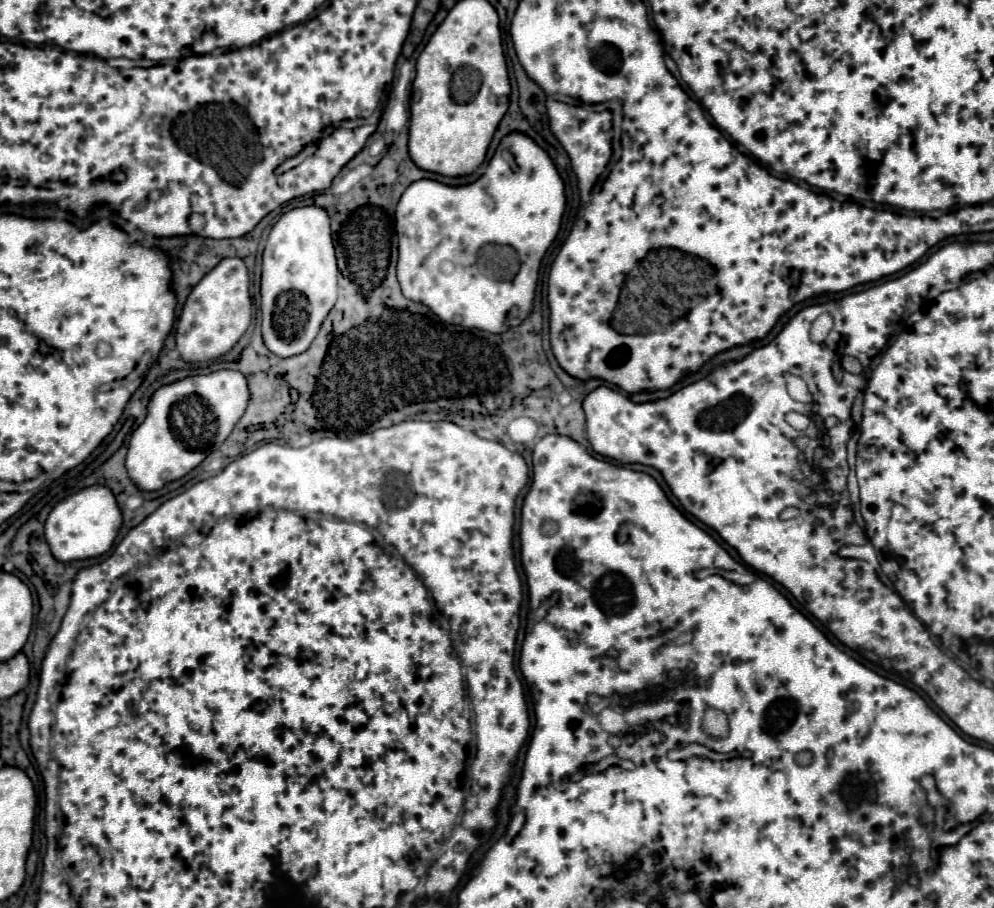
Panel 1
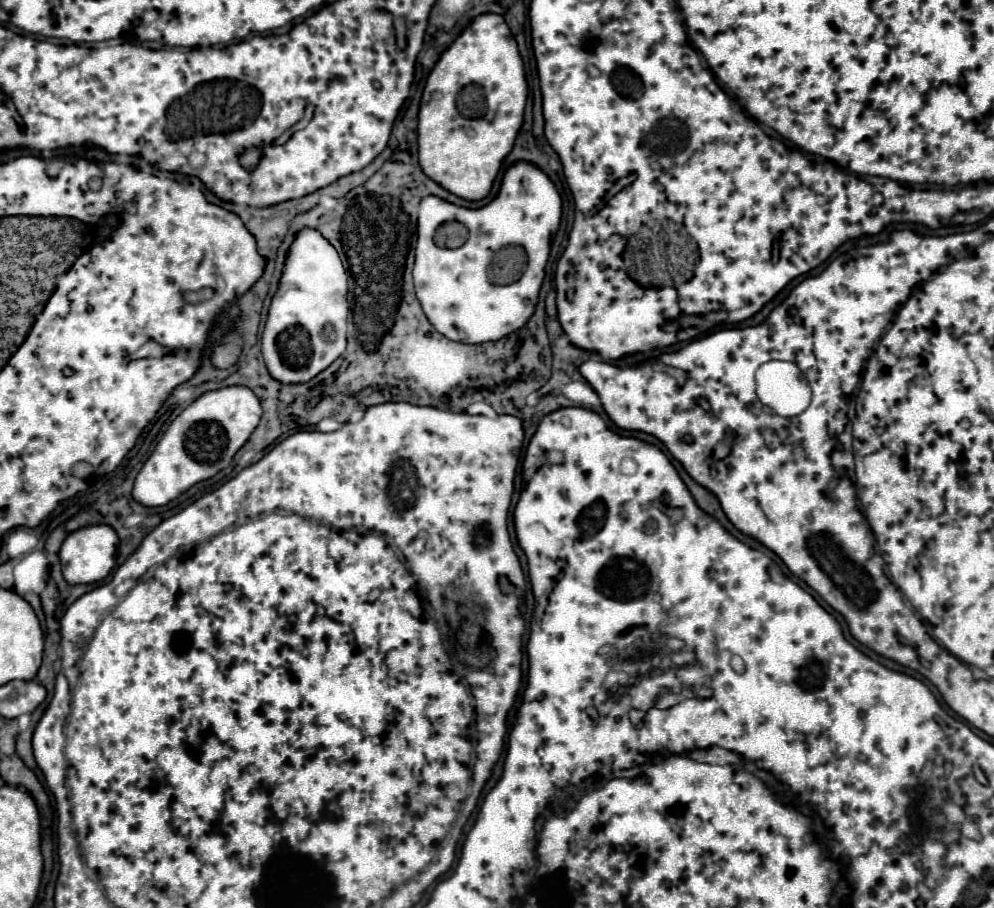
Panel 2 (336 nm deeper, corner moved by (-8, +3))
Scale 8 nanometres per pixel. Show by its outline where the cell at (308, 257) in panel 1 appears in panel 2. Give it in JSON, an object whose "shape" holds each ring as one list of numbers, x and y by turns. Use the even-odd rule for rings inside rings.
{"shape":[[303,229,285,261,279,289,271,301,261,353,271,377,283,385,301,385,325,371,347,345,347,271,335,247,315,229]]}

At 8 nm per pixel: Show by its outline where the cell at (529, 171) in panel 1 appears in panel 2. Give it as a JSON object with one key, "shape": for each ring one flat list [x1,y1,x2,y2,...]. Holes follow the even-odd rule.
{"shape":[[525,161,505,171,499,195,481,209,463,209,439,197,425,197,419,205,413,281,431,325,461,343,499,341,521,329,537,305,551,235,558,232,561,216,562,200,555,185,541,169],[449,221,459,221,469,229,469,239,459,249,441,249,433,243,435,227]]}

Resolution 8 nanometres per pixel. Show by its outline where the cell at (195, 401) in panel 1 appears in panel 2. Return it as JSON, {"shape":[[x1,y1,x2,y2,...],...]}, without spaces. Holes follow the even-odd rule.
{"shape":[[223,387,209,391,193,401,165,431,153,455,139,471,133,487,133,499,145,507,161,507,177,499,199,481,211,479,233,461,235,453,247,443,259,425,261,405,247,387]]}

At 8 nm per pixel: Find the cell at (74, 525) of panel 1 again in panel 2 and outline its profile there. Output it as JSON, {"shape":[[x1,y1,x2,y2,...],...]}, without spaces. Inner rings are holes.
{"shape":[[95,525,95,527,83,527,83,529,73,531,61,547,61,567,63,567,65,581,69,585,103,581,115,567,117,541,119,537,109,525]]}

